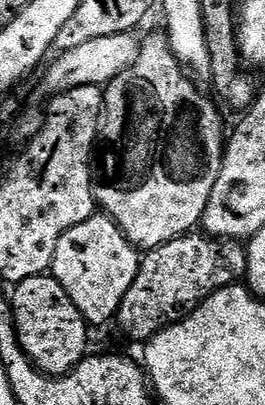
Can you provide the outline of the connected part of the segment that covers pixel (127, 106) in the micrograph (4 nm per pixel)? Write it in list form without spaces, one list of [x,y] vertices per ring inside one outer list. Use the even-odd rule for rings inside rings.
[[[163,34],[152,35],[140,44],[140,55],[134,61],[130,69],[126,69],[118,77],[114,77],[103,88],[104,92],[104,114],[100,117],[100,131],[96,134],[96,145],[94,148],[94,166],[92,168],[92,198],[96,200],[97,208],[103,214],[108,215],[117,225],[122,233],[130,240],[133,247],[141,252],[147,253],[166,245],[166,241],[174,241],[179,235],[189,234],[192,227],[201,222],[206,209],[206,201],[210,201],[210,193],[214,193],[214,181],[218,181],[222,161],[224,160],[224,145],[226,142],[226,127],[216,112],[216,107],[203,95],[201,88],[182,70],[175,53],[168,46],[168,40]]]

